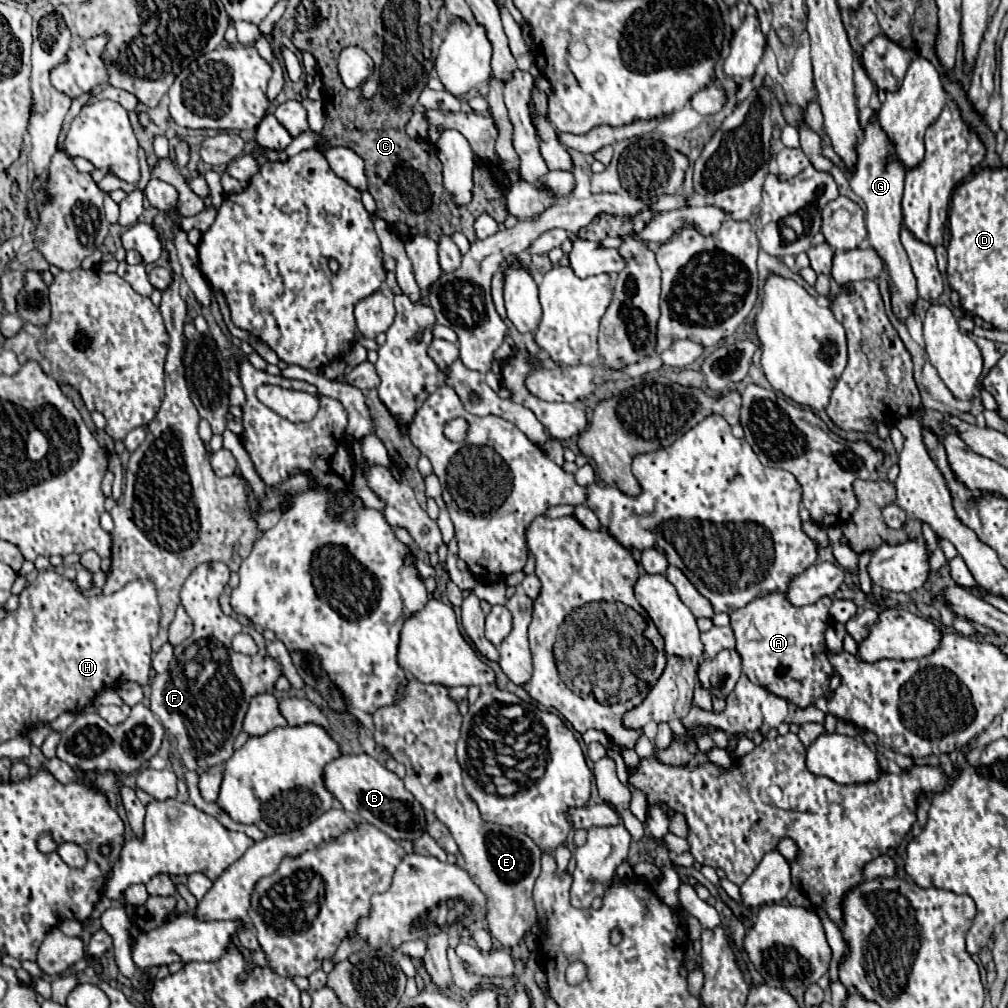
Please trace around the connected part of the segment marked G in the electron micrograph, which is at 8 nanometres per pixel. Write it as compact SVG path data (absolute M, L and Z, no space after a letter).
M871 121L863 133L863 139L859 141L857 147L857 167L855 173L849 175L851 189L865 201L867 213L865 213L865 223L867 223L867 241L869 247L877 251L877 255L885 261L885 269L889 273L889 293L891 293L891 307L897 319L907 321L907 317L913 313L915 301L919 299L917 295L917 279L913 277L907 253L901 245L901 227L903 227L903 217L901 217L901 193L903 193L903 179L905 171L899 165L899 161L893 155L893 147L879 127L877 121Z

